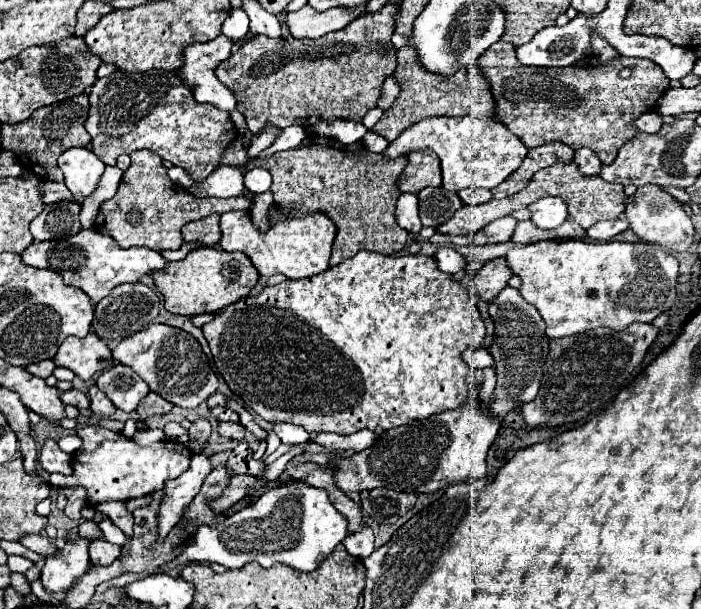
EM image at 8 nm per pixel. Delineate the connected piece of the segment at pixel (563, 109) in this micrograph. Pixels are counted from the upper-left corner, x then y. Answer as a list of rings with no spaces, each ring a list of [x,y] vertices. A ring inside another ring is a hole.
[[[496,41],[484,53],[484,57],[480,57],[474,65],[484,71],[484,77],[492,87],[492,93],[496,99],[496,119],[504,123],[514,135],[518,135],[528,149],[550,141],[560,141],[570,145],[572,149],[578,149],[578,147],[592,149],[602,163],[612,163],[616,159],[618,149],[638,135],[634,121],[642,113],[656,109],[658,99],[670,89],[670,79],[664,77],[662,69],[648,59],[618,57],[596,67],[594,65],[572,65],[564,69],[526,67],[516,61],[516,45],[510,45],[506,41]],[[626,65],[632,65],[634,73],[628,79],[622,79],[618,73]]]

